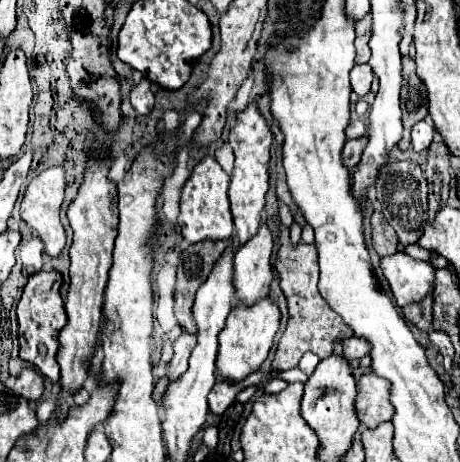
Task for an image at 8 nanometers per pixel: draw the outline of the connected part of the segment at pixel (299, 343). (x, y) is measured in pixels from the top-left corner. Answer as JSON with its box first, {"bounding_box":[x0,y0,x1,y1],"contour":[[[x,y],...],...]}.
{"bounding_box":[273,226,353,370],"contour":[[[279,226],[279,250],[277,250],[277,260],[275,260],[275,270],[279,274],[279,286],[287,298],[289,306],[289,320],[283,336],[277,342],[277,352],[273,360],[273,368],[279,370],[289,370],[295,368],[305,352],[315,352],[319,358],[327,358],[333,352],[333,342],[335,338],[347,338],[353,334],[351,328],[337,316],[329,304],[321,298],[317,290],[317,280],[319,280],[319,264],[317,264],[317,246],[315,244],[305,244],[303,240],[295,246],[289,238],[289,228]]]}

